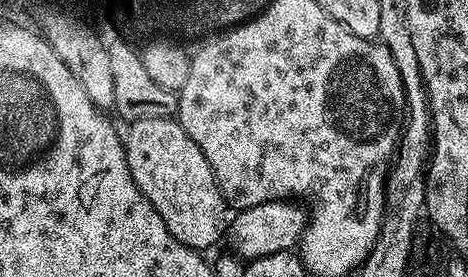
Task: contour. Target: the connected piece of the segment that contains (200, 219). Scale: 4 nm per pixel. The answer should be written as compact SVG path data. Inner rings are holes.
M175 117L137 119L125 129L125 148L133 183L153 203L157 215L169 231L190 249L207 251L210 245L224 240L229 225L229 206L217 187L209 159L189 139Z

